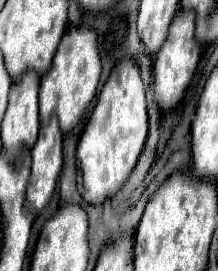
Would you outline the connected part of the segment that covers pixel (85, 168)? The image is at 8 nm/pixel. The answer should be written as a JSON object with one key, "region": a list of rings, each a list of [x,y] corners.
{"region":[[[123,57],[105,81],[95,109],[83,129],[77,145],[77,187],[91,205],[101,205],[105,199],[113,197],[125,179],[131,175],[139,153],[147,139],[147,101],[145,83],[141,71],[133,59]]]}

